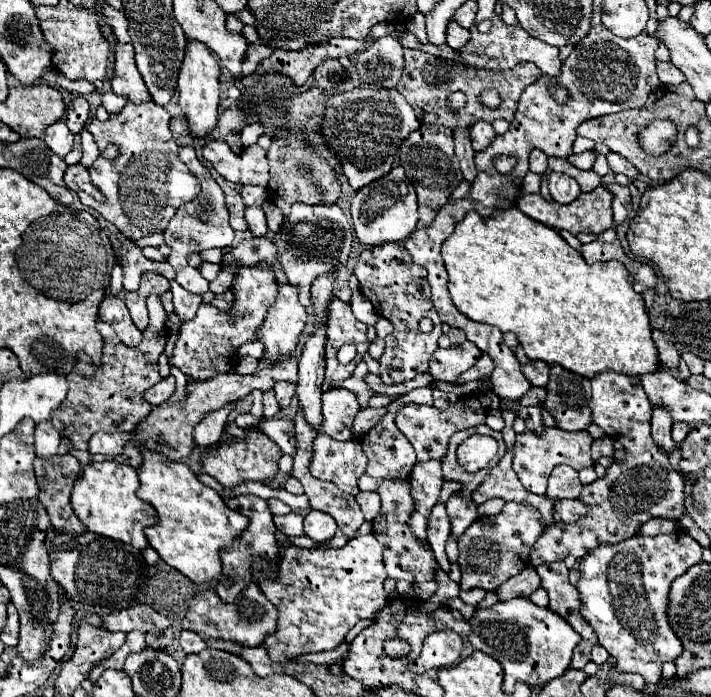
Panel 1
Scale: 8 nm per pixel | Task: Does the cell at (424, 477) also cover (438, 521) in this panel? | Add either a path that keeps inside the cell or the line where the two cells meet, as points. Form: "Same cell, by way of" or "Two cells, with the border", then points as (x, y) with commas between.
Two cells, with the border (426, 543), (427, 519), (429, 518), (431, 509), (438, 503)

